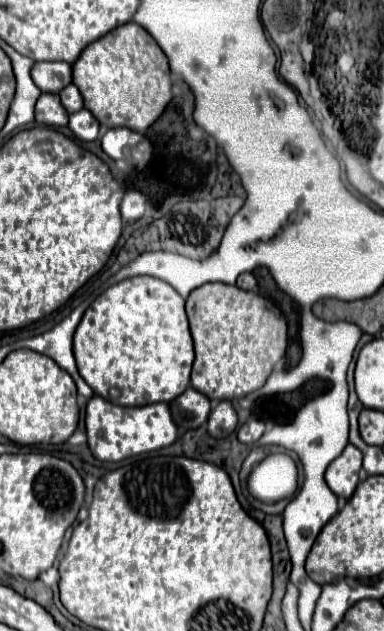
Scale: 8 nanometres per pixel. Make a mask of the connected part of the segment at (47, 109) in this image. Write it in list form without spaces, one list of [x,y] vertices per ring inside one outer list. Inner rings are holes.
[[[42,94],[36,102],[36,122],[46,126],[66,126],[68,112],[58,94]]]

